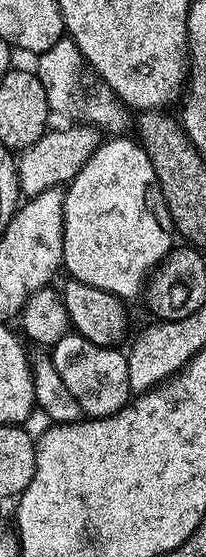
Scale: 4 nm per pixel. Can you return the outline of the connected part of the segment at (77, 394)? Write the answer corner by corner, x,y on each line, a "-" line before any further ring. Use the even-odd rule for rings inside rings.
71,331
52,346
52,356
68,394
87,418
111,417
126,408
132,390
128,383
127,354
121,348
97,345

